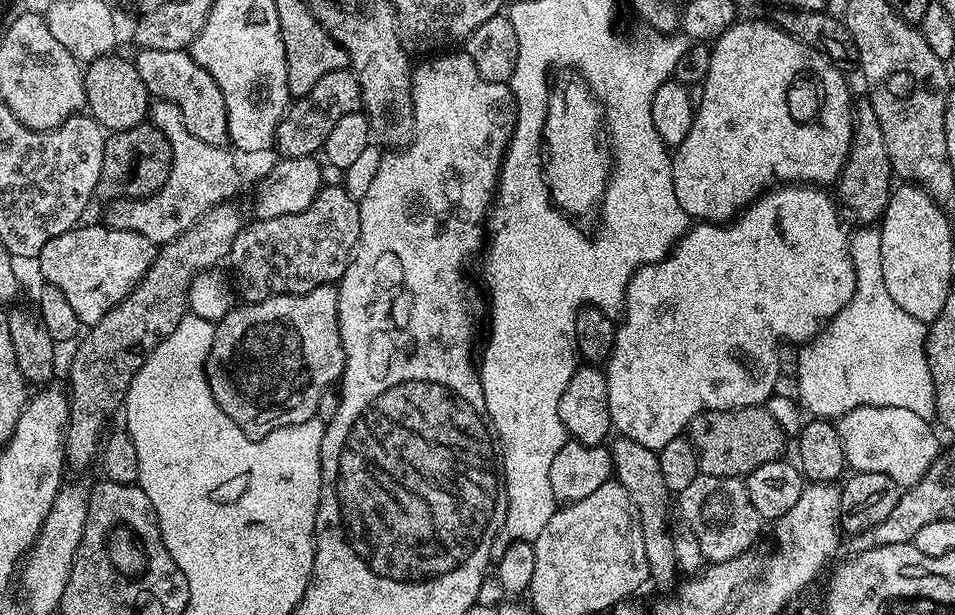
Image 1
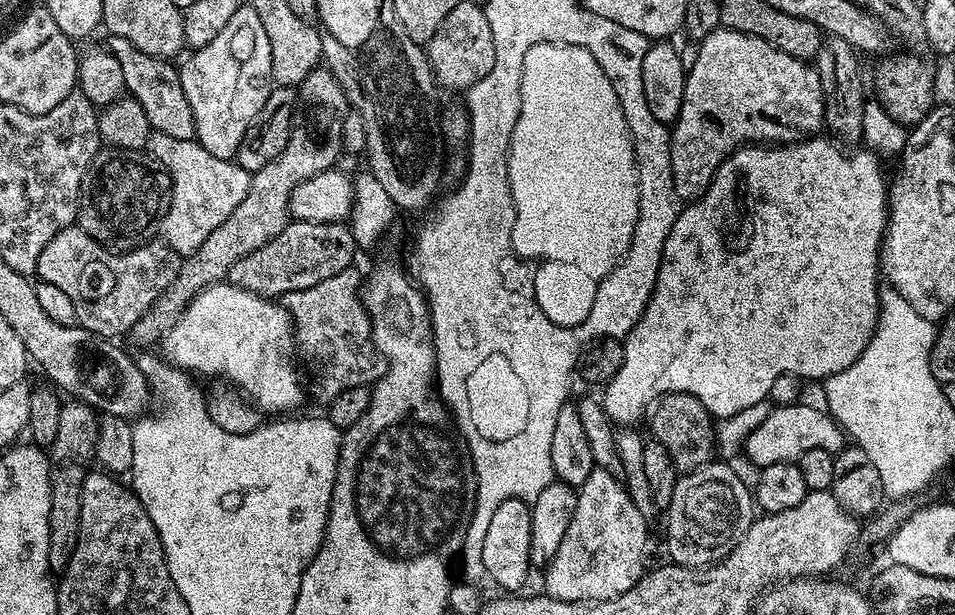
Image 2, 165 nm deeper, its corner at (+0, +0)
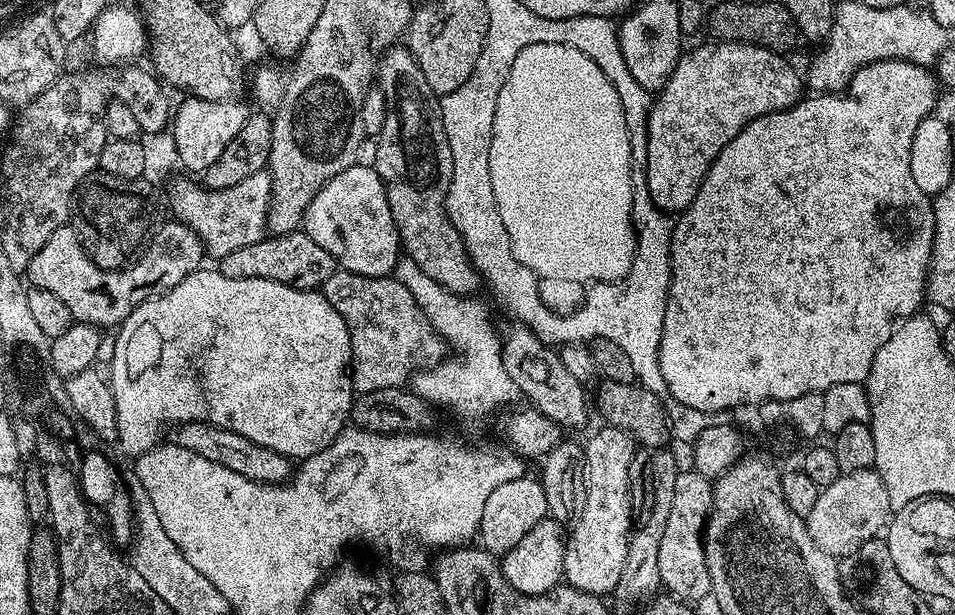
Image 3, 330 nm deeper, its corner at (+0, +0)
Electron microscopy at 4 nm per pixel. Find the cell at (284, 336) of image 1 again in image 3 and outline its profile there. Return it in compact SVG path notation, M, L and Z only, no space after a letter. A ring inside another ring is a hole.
M338 270L325 282L322 295L330 302L330 306L334 306L334 310L338 310L338 314L342 314L352 333L352 386L357 393L407 385L417 367L416 360L420 366L431 366L445 359L444 339L432 329L430 322L420 312L418 302L414 302L414 294L410 294L410 290L406 290L400 280L392 276L370 278Z

